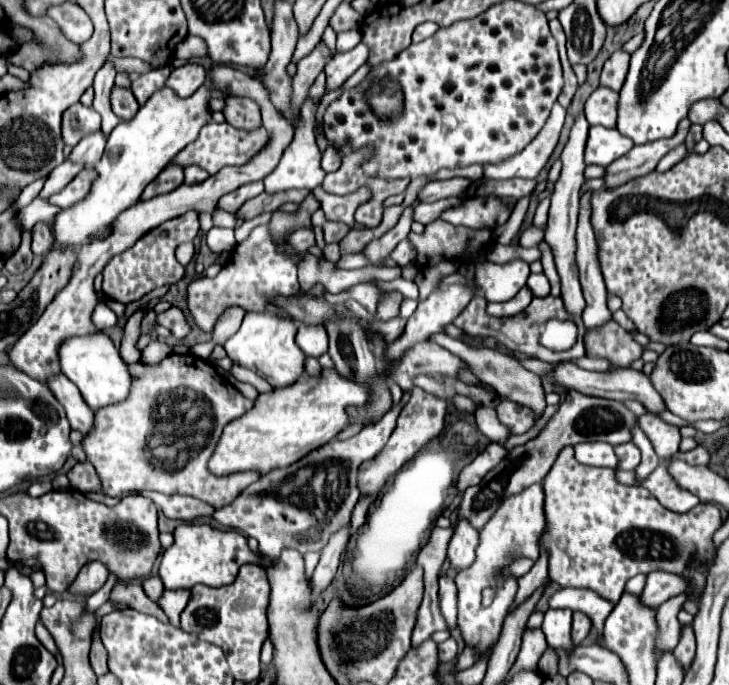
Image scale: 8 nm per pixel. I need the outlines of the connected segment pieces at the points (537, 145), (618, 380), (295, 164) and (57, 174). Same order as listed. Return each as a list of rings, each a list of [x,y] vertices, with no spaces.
[[[556,102],[544,128],[536,134],[536,138],[516,156],[502,160],[500,164],[486,164],[484,176],[496,178],[496,180],[536,178],[558,144],[558,136],[564,126],[564,116],[566,116],[566,110]]]
[[[558,364],[552,380],[556,384],[562,384],[566,388],[576,388],[582,394],[588,396],[600,396],[600,398],[610,398],[610,400],[638,400],[642,406],[646,406],[648,412],[652,414],[660,414],[666,410],[666,404],[660,396],[660,392],[656,392],[652,388],[652,382],[648,380],[648,374],[644,374],[642,370],[634,370],[634,368],[624,368],[624,370],[606,370],[606,372],[590,372],[590,370],[582,370],[576,364]]]
[[[306,100],[302,104],[302,116],[304,116],[304,124],[300,124],[300,128],[296,128],[296,136],[292,140],[292,144],[284,150],[280,164],[274,168],[272,174],[268,174],[264,178],[264,186],[266,192],[280,192],[280,190],[290,190],[290,188],[316,188],[322,184],[326,172],[320,168],[320,150],[316,146],[314,140],[314,118],[316,118],[316,102],[314,100]]]
[[[64,160],[64,164],[60,164],[60,166],[46,178],[46,184],[44,184],[42,192],[40,192],[40,198],[42,198],[42,200],[48,200],[48,196],[60,192],[80,170],[82,170],[80,164],[72,164],[70,160]]]

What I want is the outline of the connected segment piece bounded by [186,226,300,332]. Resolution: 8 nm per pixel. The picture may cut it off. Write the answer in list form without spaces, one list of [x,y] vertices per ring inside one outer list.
[[[258,226],[248,240],[238,244],[232,252],[232,262],[226,262],[224,268],[216,278],[202,278],[194,280],[188,286],[188,308],[194,316],[194,322],[204,332],[212,332],[214,322],[218,316],[232,304],[238,304],[246,308],[248,312],[264,310],[268,304],[268,298],[272,296],[290,296],[300,292],[298,276],[296,276],[296,262],[298,256],[286,258],[280,254],[272,242],[272,236],[268,232],[268,226]]]

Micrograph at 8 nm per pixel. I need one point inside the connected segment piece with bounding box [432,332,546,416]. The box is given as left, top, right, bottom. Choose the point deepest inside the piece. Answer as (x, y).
(511, 380)

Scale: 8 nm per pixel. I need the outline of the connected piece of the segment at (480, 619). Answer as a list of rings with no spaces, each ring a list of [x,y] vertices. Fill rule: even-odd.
[[[534,484],[534,486],[526,488],[524,492],[510,496],[496,510],[496,514],[480,530],[474,564],[454,576],[456,588],[458,588],[458,628],[460,628],[464,646],[468,646],[476,652],[476,662],[482,660],[498,642],[502,622],[504,622],[508,608],[514,602],[514,596],[518,590],[518,578],[500,576],[500,572],[506,570],[518,558],[536,560],[538,550],[540,550],[540,546],[538,546],[540,532],[544,532],[544,492],[542,492],[542,484]],[[496,584],[500,584],[502,588],[496,590],[492,604],[482,606],[484,588],[494,588]]]

